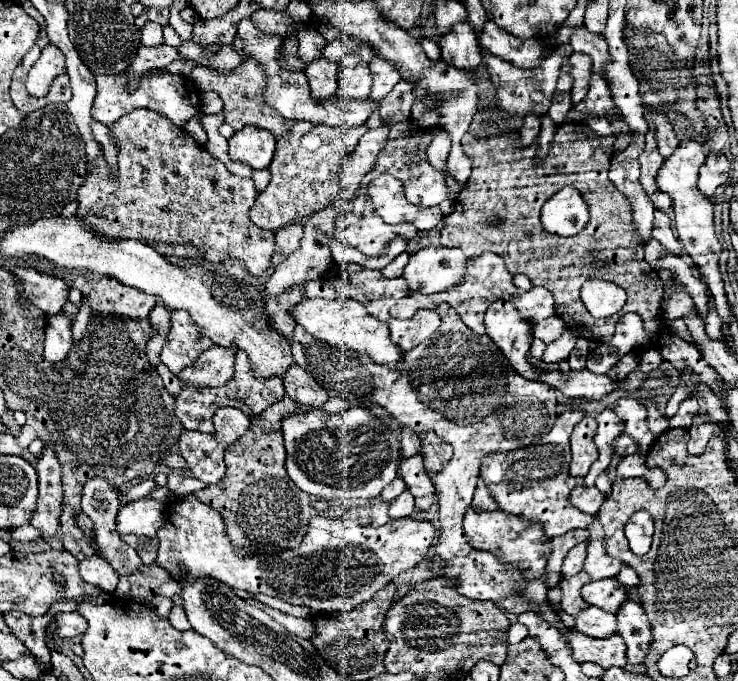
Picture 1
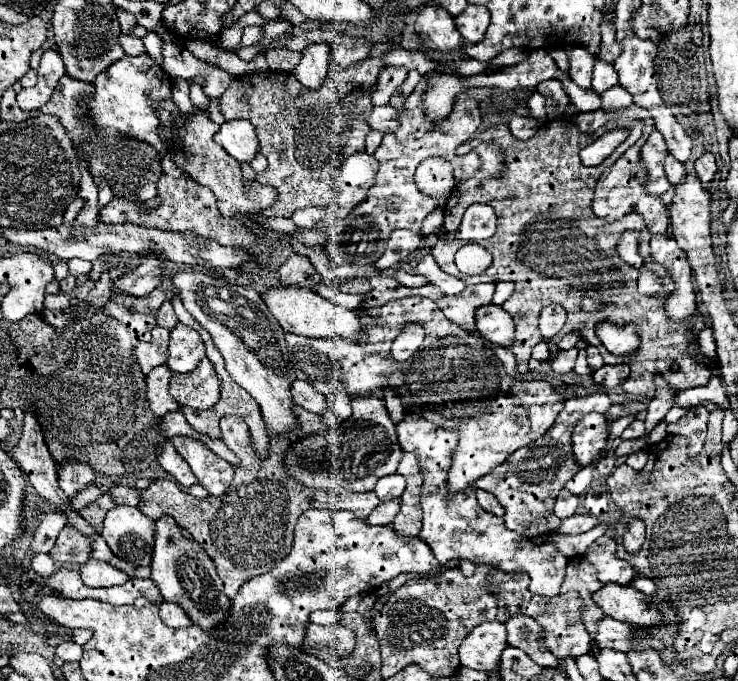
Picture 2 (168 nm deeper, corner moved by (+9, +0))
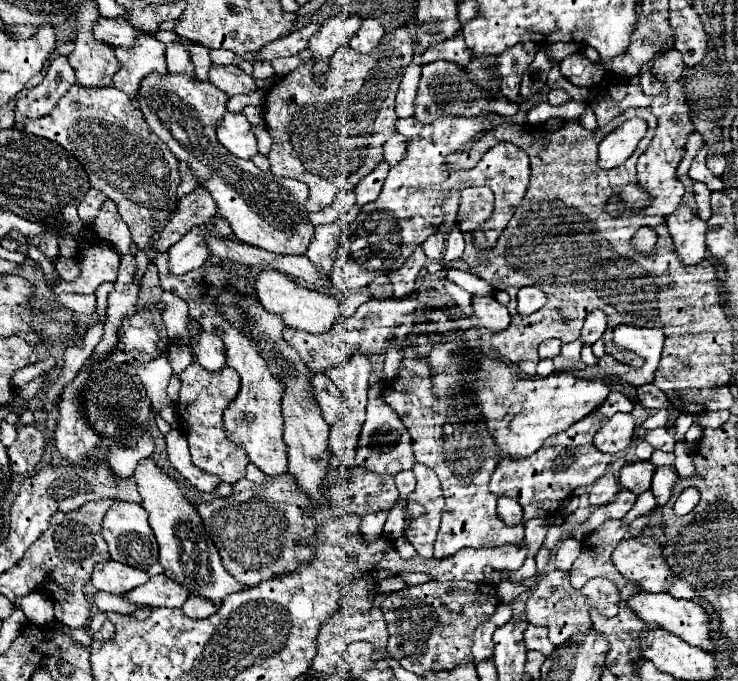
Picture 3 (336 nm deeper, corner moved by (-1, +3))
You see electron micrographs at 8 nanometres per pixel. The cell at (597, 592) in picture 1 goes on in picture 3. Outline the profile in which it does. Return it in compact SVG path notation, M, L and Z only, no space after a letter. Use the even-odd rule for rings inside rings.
M638 593L636 597L632 597L628 601L628 605L636 611L636 615L640 615L642 621L646 623L658 623L660 627L664 627L668 633L678 635L680 639L688 641L688 645L692 647L700 647L708 653L718 653L720 647L716 647L712 643L712 635L710 635L710 617L708 613L696 603L696 601L686 601L686 599L676 599L670 593Z

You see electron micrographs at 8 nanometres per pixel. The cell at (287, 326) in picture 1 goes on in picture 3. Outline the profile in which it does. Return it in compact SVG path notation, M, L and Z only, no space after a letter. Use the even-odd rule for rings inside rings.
M338 221L328 223L328 225L320 225L316 227L316 235L306 251L306 257L318 265L326 275L332 273L332 265L336 259L336 251L338 251L338 235L342 233L342 227Z

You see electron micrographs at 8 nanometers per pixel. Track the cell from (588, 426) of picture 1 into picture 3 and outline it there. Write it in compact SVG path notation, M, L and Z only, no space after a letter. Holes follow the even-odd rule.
M616 413L594 437L594 445L602 451L602 453L610 453L616 455L620 451L624 451L634 435L634 427L636 421L630 413Z

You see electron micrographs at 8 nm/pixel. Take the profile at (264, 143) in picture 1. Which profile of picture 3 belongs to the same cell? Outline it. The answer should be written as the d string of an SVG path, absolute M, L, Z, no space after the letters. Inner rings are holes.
M226 111L222 121L216 123L216 137L230 153L240 159L250 159L258 153L252 125L242 113Z

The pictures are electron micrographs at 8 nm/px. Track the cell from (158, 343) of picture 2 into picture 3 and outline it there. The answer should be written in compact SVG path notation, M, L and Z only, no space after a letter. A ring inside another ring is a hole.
M160 355L160 357L152 359L148 365L140 365L138 367L138 377L148 391L154 413L172 405L170 397L166 395L168 381L172 377L172 367L170 367L166 355Z

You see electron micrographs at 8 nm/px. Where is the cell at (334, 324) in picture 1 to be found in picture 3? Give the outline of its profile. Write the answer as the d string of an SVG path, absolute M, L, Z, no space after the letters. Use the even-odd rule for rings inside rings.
M264 269L256 277L256 295L268 313L278 315L284 321L284 325L292 329L302 329L308 333L324 333L340 319L340 303L334 297L304 289L274 269Z

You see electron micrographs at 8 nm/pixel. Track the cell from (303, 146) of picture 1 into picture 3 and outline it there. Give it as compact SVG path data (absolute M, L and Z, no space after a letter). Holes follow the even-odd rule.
M394 29L368 55L356 53L348 43L342 45L332 57L332 73L328 71L328 85L322 89L312 81L312 59L268 89L264 121L272 137L270 171L278 177L300 179L310 187L310 213L332 205L338 191L354 189L360 177L384 161L382 147L396 133L398 121L394 97L412 57L410 29Z

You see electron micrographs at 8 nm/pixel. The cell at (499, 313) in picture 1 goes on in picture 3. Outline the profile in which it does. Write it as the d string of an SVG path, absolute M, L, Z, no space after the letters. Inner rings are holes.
M492 295L472 297L472 307L474 307L474 315L480 319L482 327L486 327L490 331L502 331L510 323L508 309L504 305L500 305Z

